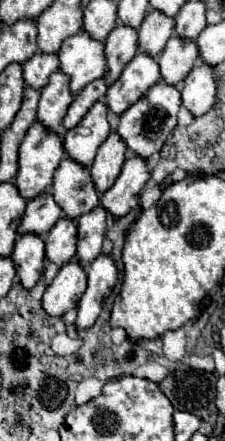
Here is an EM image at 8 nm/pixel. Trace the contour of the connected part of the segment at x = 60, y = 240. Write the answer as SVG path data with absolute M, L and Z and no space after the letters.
M59 219L45 235L45 257L57 267L63 267L75 257L75 243L77 223L71 219Z

